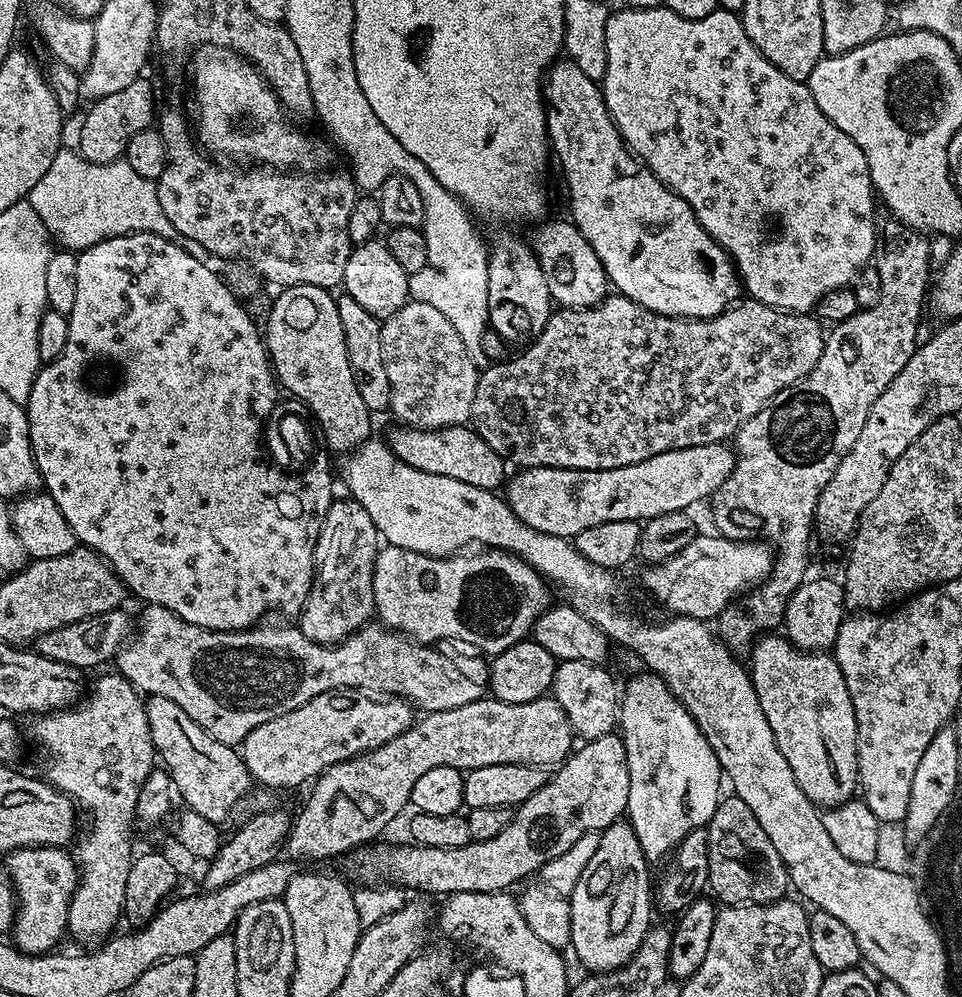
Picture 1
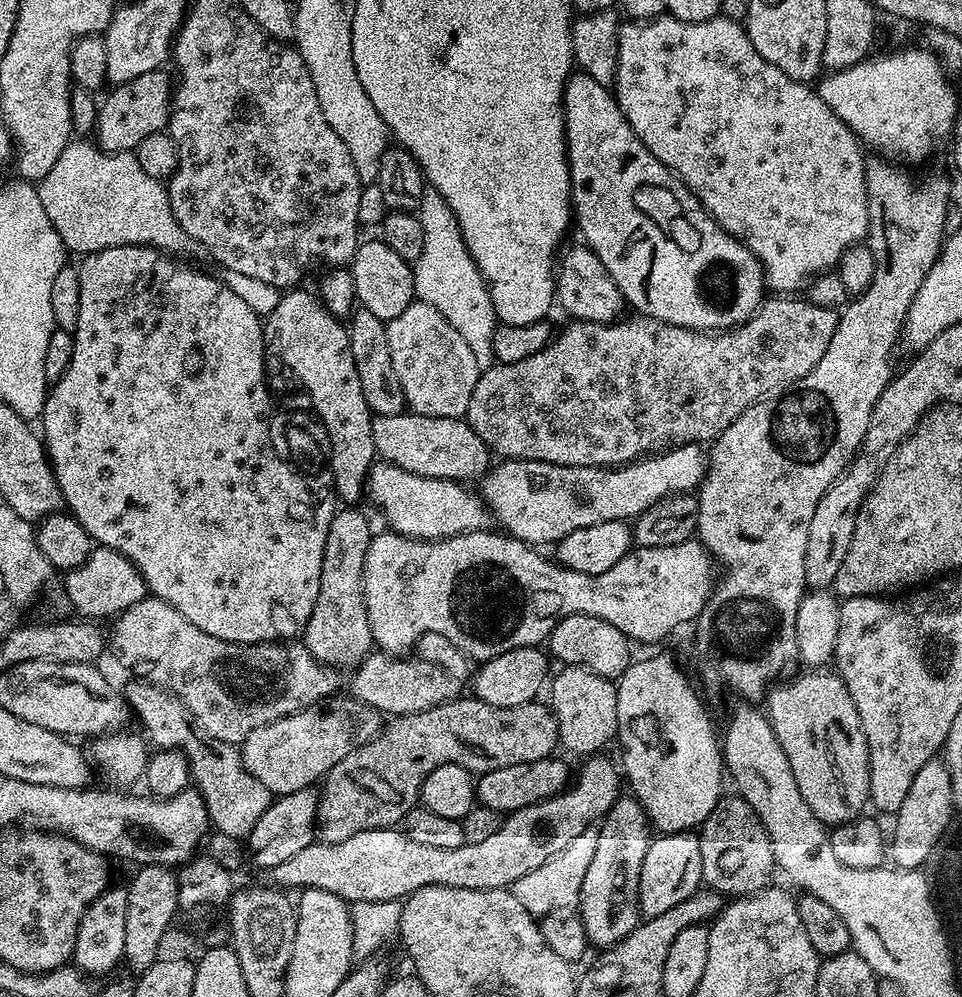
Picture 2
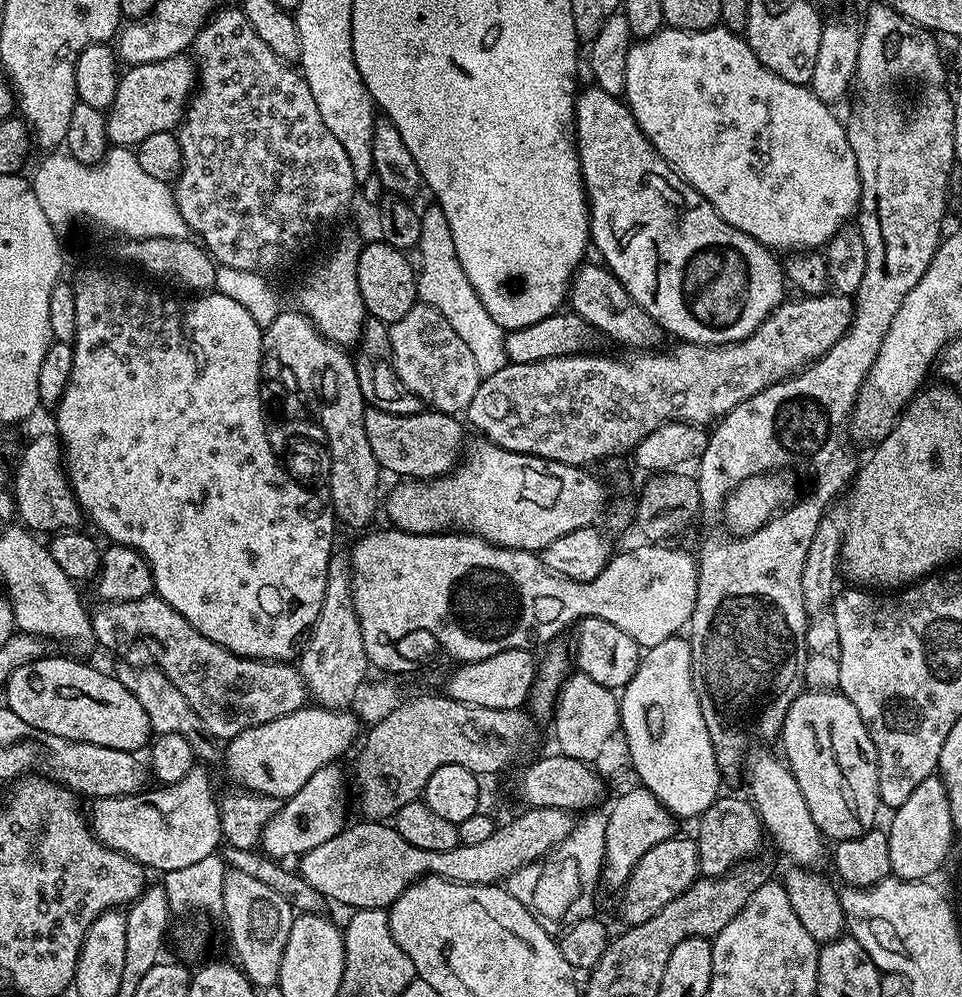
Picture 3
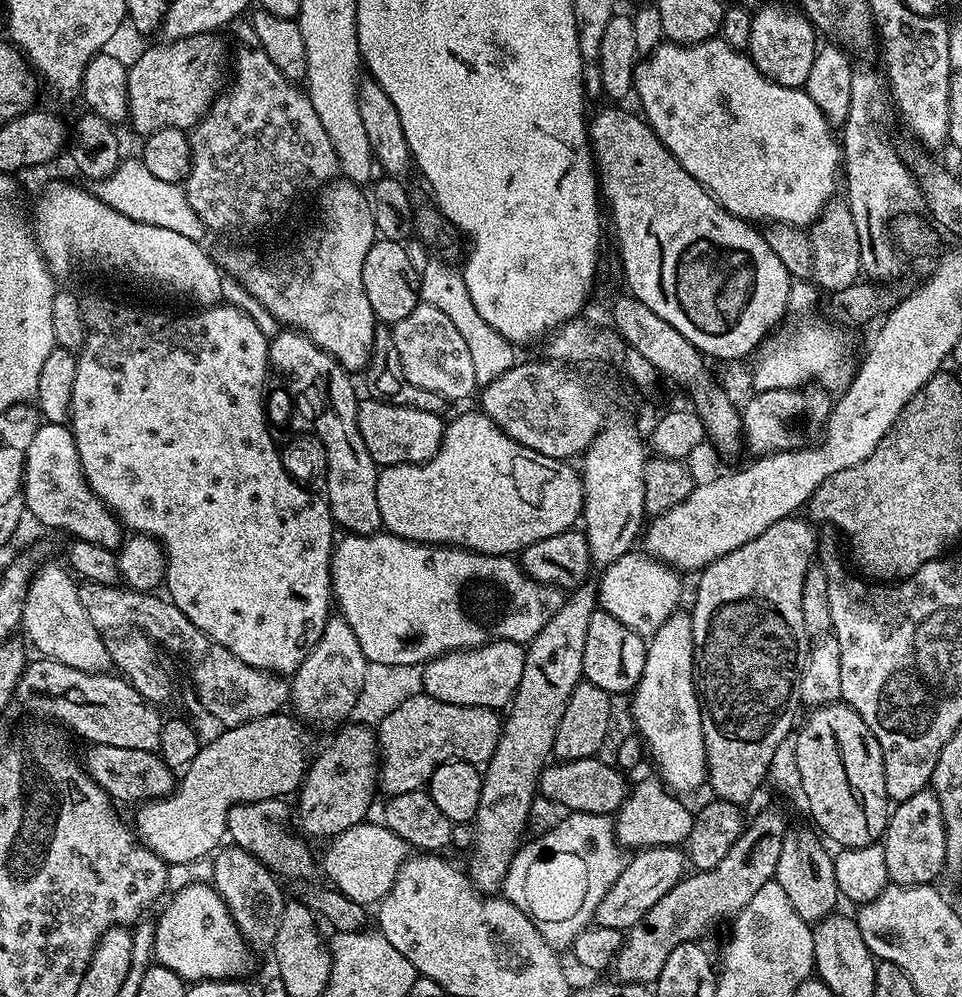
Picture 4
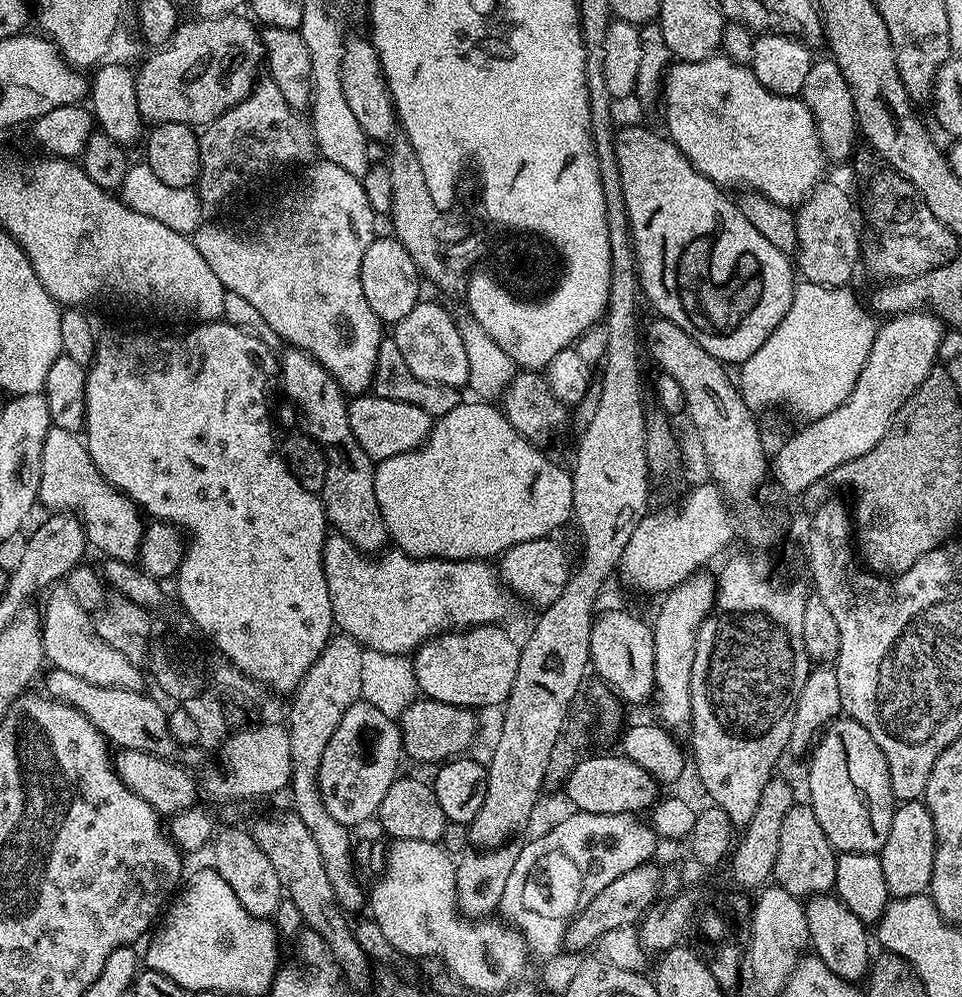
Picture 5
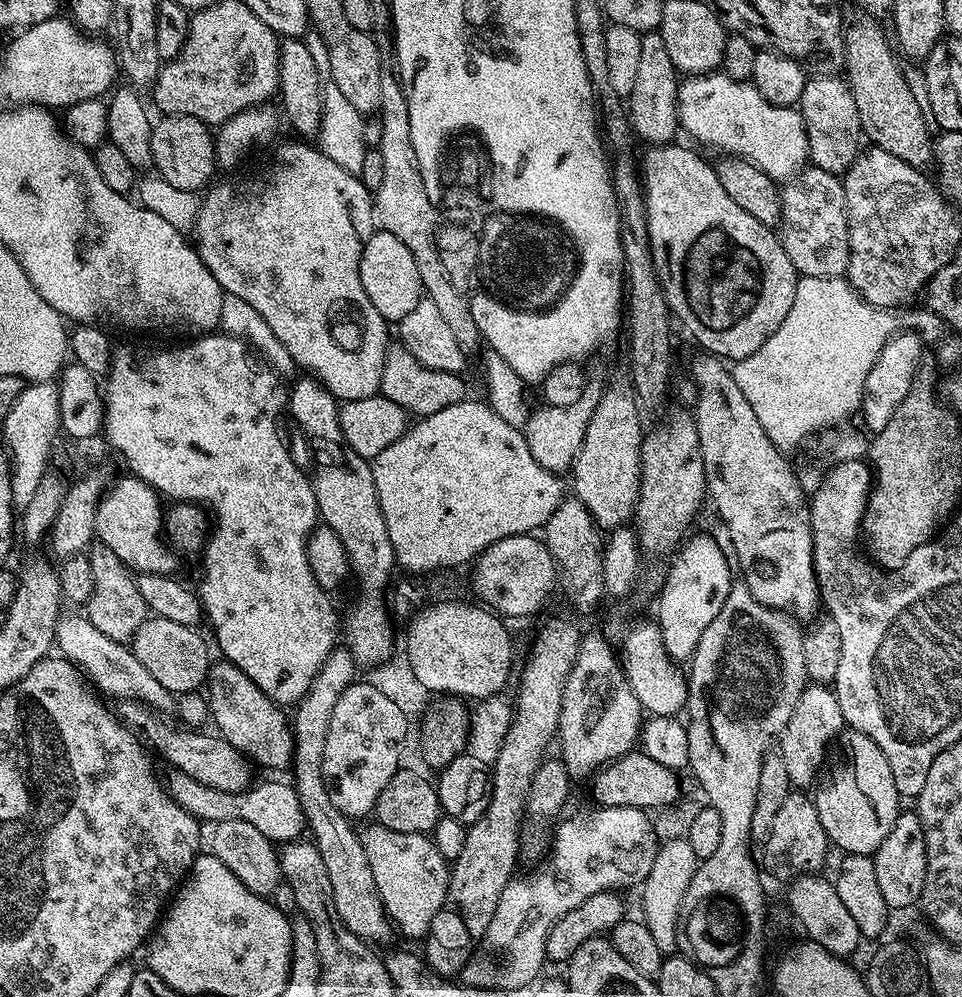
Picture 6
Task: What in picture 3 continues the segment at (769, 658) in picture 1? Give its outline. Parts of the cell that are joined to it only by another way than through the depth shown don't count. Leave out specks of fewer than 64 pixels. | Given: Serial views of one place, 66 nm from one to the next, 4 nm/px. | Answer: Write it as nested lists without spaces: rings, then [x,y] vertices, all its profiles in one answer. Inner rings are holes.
[[[839,690],[801,691],[786,714],[778,740],[779,743],[784,743],[784,752],[782,751],[783,759],[798,782],[798,790],[802,790],[802,798],[806,798],[806,810],[810,810],[810,818],[814,822],[814,826],[818,826],[821,837],[827,838],[829,841],[832,839],[832,842],[839,842],[849,840],[850,838],[858,838],[863,832],[873,831],[875,824],[872,823],[876,820],[876,811],[881,811],[882,808],[880,795],[878,794],[878,754],[876,753],[874,742],[862,722],[862,714],[858,714],[858,710],[854,706],[854,702],[850,702],[850,698],[846,698],[844,693]]]

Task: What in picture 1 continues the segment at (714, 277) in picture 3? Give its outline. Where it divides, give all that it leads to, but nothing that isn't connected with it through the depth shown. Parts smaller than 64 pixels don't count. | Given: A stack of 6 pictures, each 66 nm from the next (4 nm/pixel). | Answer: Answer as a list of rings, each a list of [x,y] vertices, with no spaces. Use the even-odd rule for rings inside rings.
[[[560,58],[548,69],[542,91],[548,113],[550,148],[568,179],[570,219],[582,238],[594,246],[594,254],[598,254],[606,270],[609,285],[619,295],[638,302],[638,306],[667,316],[705,320],[728,311],[742,296],[742,281],[732,257],[700,225],[692,207],[633,156],[610,118],[601,85],[586,78],[572,60]]]

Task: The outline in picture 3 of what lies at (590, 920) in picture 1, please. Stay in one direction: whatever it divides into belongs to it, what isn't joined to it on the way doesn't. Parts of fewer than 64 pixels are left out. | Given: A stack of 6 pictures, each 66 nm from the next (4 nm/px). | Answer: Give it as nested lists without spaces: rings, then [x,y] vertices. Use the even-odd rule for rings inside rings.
[[[643,786],[630,794],[615,797],[612,802],[612,809],[607,809],[606,812],[606,854],[602,880],[605,885],[609,884],[610,887],[620,890],[628,883],[634,866],[638,866],[646,850],[654,850],[658,842],[666,842],[677,835],[678,820]]]

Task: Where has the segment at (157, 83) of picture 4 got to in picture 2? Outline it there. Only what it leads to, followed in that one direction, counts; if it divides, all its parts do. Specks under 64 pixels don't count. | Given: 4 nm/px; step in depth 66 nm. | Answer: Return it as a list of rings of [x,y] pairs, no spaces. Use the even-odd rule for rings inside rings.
[[[157,70],[150,74],[138,74],[125,84],[115,85],[112,93],[98,104],[94,129],[95,143],[101,152],[131,152],[150,134],[163,132],[168,126],[168,107],[172,105],[173,81],[167,71]]]

